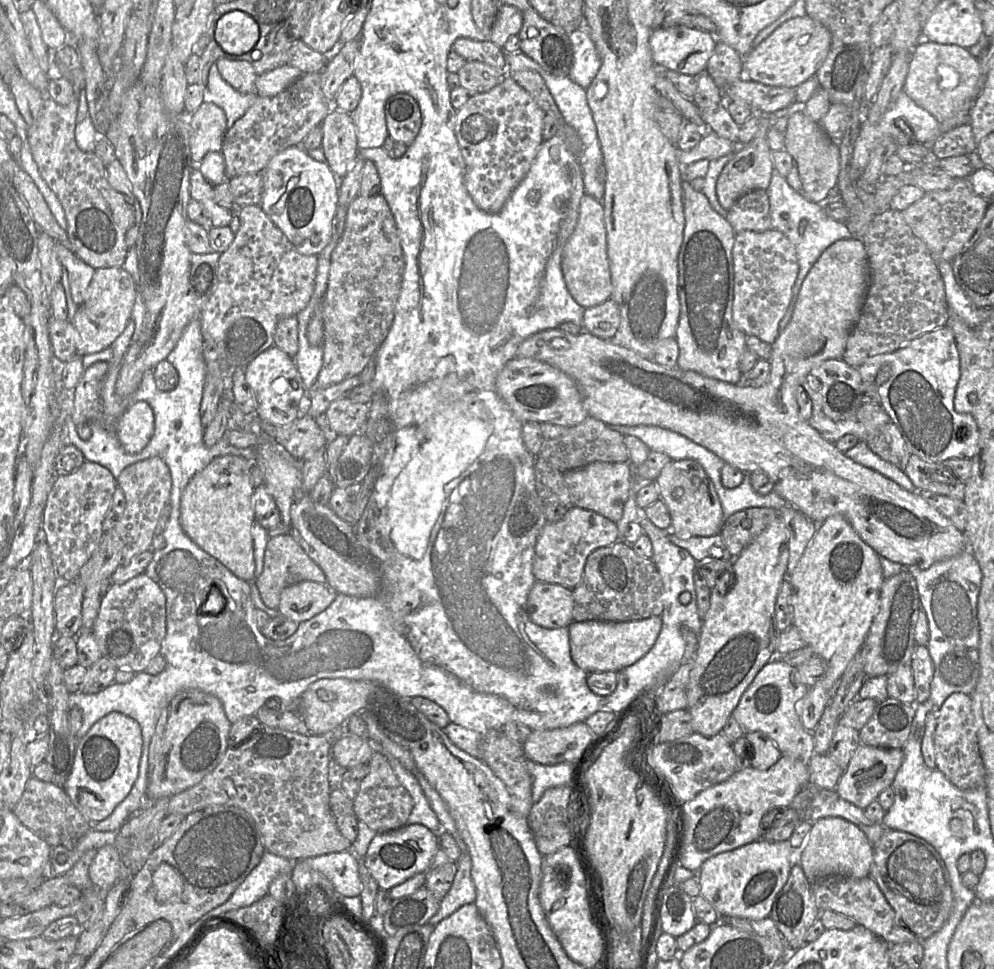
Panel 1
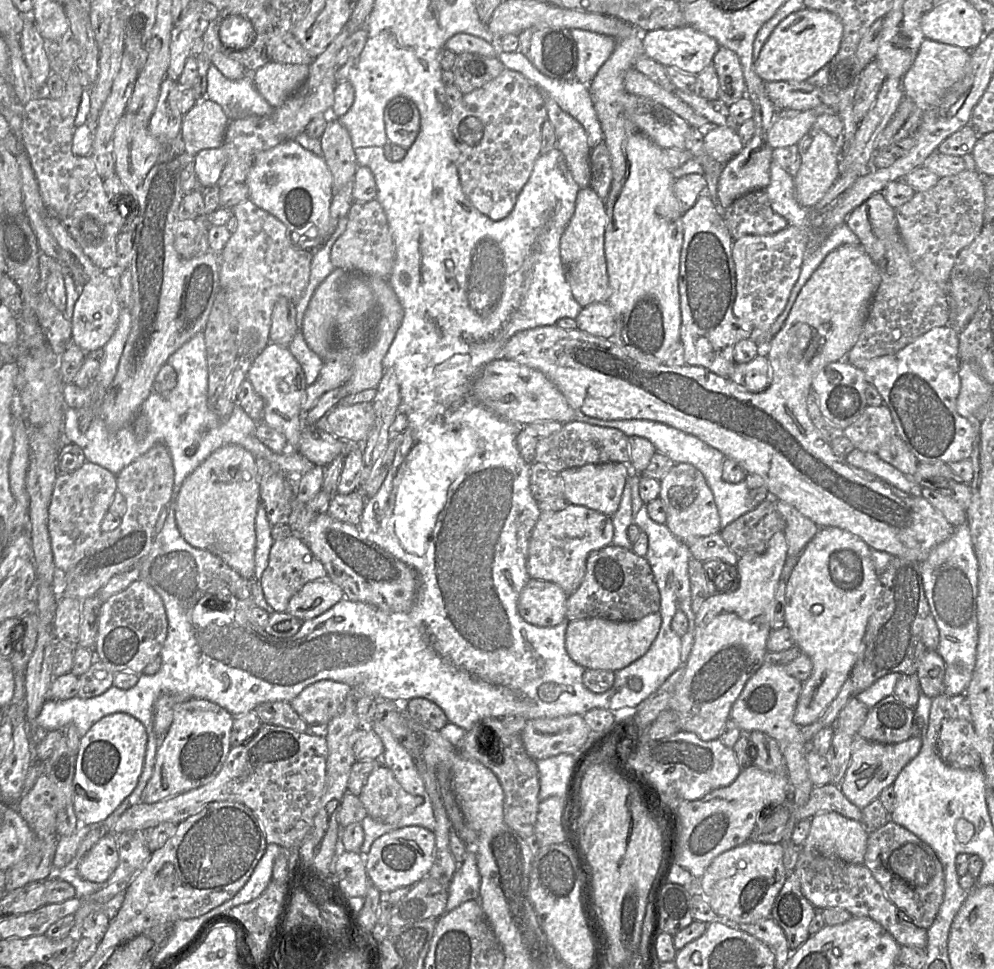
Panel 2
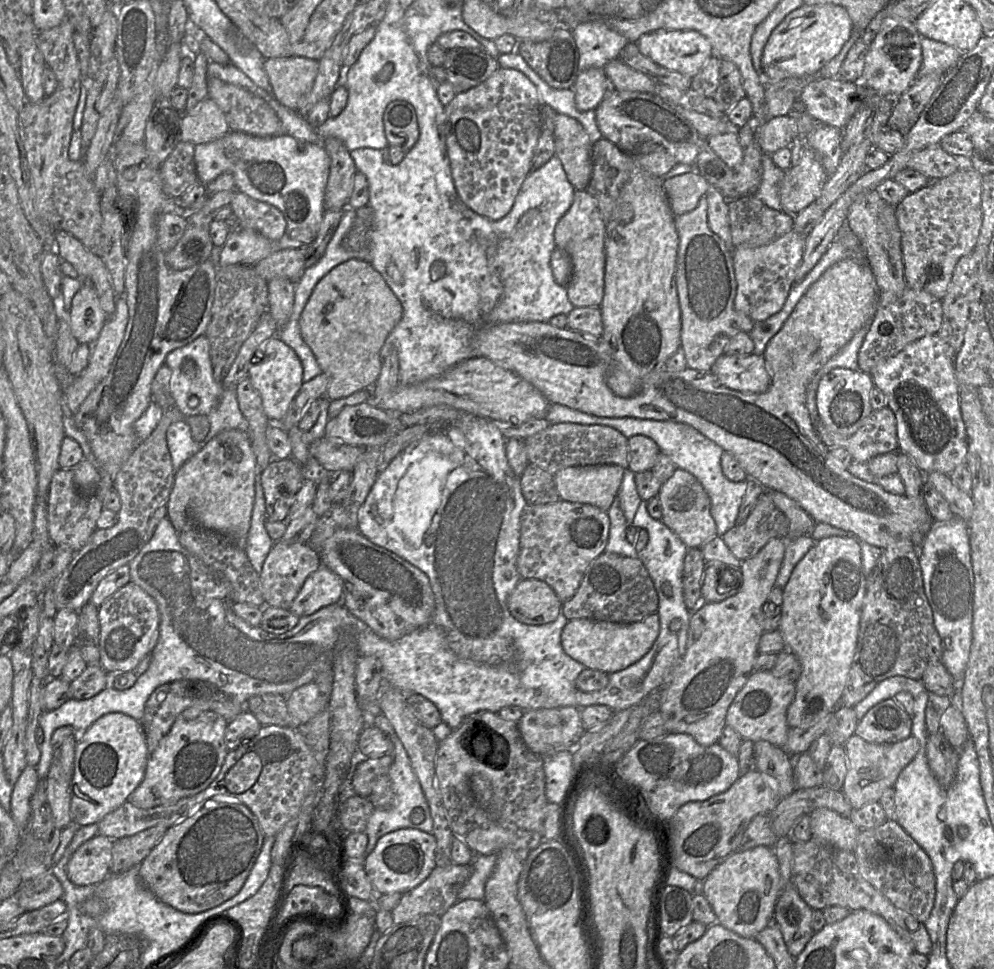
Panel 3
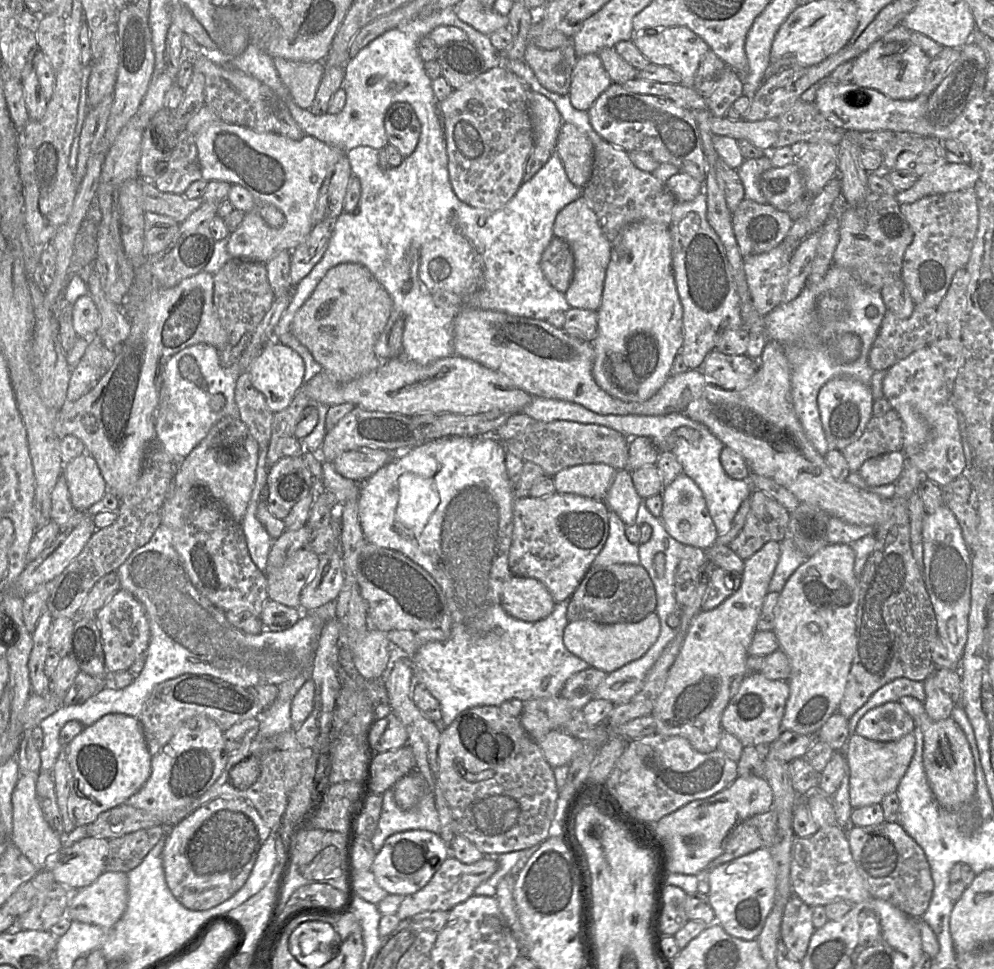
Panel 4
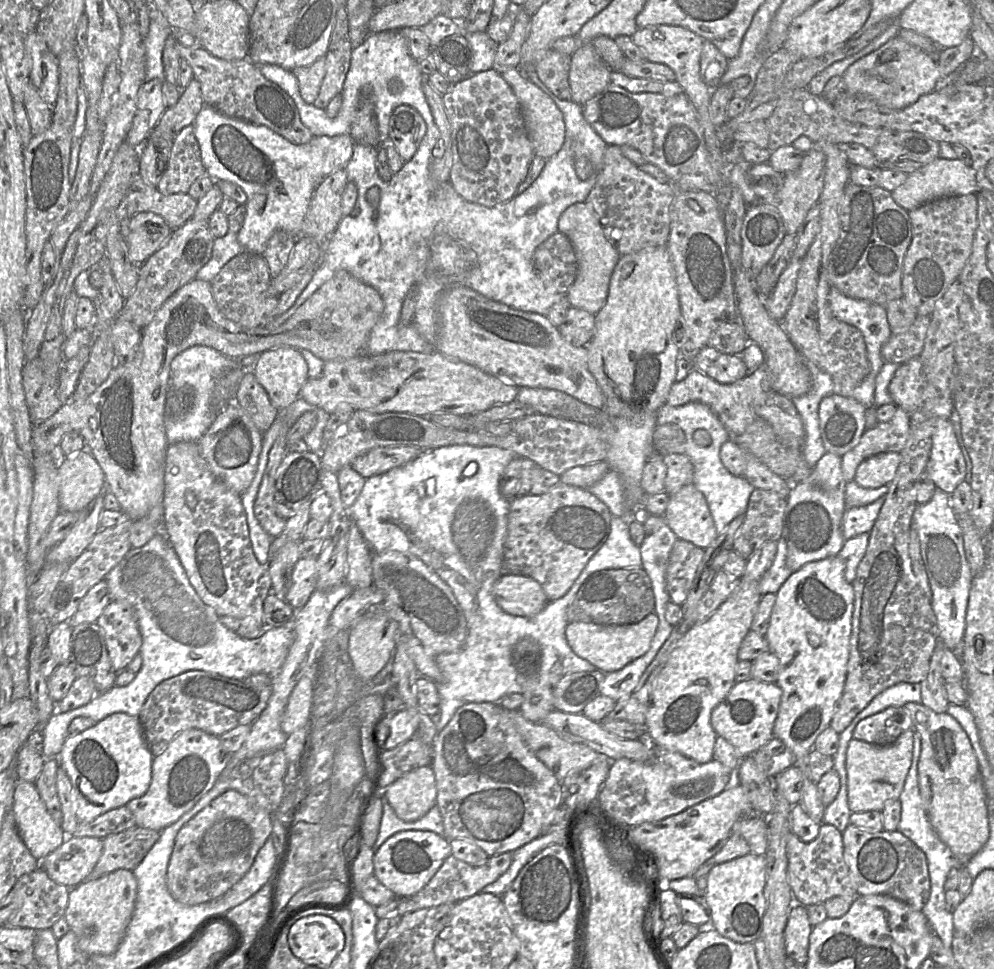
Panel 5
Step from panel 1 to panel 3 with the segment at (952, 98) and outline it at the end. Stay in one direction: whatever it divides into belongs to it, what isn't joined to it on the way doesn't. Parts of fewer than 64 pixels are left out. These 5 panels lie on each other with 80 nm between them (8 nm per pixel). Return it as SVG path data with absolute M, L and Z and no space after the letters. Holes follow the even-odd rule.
M927 37L921 38L922 64L918 77L933 73L944 75L958 61L961 52L956 48Z

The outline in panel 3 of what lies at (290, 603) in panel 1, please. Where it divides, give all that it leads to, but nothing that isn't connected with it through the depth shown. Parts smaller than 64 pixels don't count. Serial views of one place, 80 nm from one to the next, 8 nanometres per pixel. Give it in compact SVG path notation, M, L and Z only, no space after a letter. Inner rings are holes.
M322 565L305 580L289 610L299 618L309 616L325 606L340 603L342 598L343 581Z

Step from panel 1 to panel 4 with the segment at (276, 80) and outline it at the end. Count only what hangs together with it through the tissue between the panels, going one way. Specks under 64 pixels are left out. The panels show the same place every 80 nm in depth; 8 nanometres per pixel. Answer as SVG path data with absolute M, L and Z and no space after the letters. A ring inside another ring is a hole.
M273 58L273 64L294 102L302 109L309 109L325 73L324 62Z

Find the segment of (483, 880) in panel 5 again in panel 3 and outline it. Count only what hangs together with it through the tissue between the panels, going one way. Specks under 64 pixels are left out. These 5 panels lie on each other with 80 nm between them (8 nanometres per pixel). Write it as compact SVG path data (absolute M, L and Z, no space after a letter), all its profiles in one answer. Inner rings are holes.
M470 864L436 866L422 883L403 894L391 911L394 924L426 914L442 916L458 901L458 892L471 873Z

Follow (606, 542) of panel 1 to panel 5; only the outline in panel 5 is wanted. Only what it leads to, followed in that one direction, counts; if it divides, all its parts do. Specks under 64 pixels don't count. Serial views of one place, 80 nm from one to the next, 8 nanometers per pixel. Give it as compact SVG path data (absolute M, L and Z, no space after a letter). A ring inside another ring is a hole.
M558 482L540 495L526 494L510 501L507 537L502 560L503 574L524 575L537 581L549 601L563 597L581 574L591 557L606 541L612 514L609 508L587 489Z

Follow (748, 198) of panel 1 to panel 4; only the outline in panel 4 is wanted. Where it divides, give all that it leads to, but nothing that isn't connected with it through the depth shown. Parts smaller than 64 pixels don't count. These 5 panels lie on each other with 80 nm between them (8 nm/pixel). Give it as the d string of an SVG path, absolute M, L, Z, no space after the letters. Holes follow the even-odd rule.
M744 199L732 213L732 225L743 258L778 246L794 221L787 212L766 203Z

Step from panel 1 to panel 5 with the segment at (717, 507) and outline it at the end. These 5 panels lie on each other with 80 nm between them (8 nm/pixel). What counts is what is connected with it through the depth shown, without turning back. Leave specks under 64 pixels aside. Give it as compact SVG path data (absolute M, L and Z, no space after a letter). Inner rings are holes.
M694 483L684 485L669 496L663 518L678 539L702 549L718 535L706 499Z

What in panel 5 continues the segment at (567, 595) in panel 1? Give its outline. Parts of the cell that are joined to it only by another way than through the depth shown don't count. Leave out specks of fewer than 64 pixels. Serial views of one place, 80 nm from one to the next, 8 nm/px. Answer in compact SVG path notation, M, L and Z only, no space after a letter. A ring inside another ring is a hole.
M502 574L492 588L496 604L507 614L531 617L548 603L541 585L524 575Z

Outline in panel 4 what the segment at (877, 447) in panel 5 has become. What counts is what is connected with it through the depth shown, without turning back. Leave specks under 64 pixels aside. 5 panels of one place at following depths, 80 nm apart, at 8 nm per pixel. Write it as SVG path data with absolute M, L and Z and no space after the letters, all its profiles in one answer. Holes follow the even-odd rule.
M891 409L883 416L873 415L862 435L840 451L847 461L849 471L856 472L866 460L886 453L902 451L902 449L903 422L899 414L894 409Z

